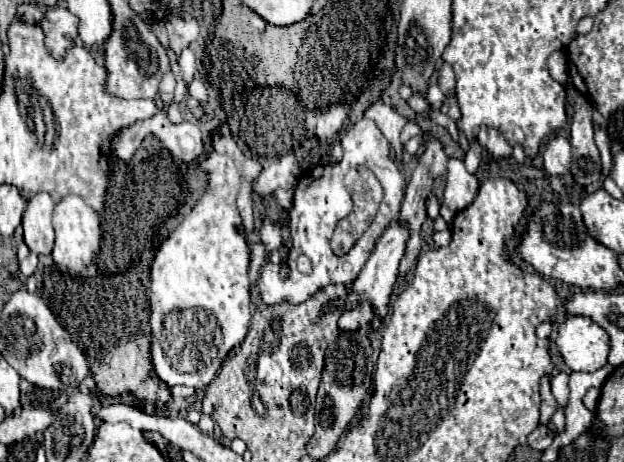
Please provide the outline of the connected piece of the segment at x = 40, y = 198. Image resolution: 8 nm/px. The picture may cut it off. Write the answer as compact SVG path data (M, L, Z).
M39 192L27 204L23 214L23 230L25 230L25 244L35 254L51 254L53 250L53 218L55 202L49 194Z

